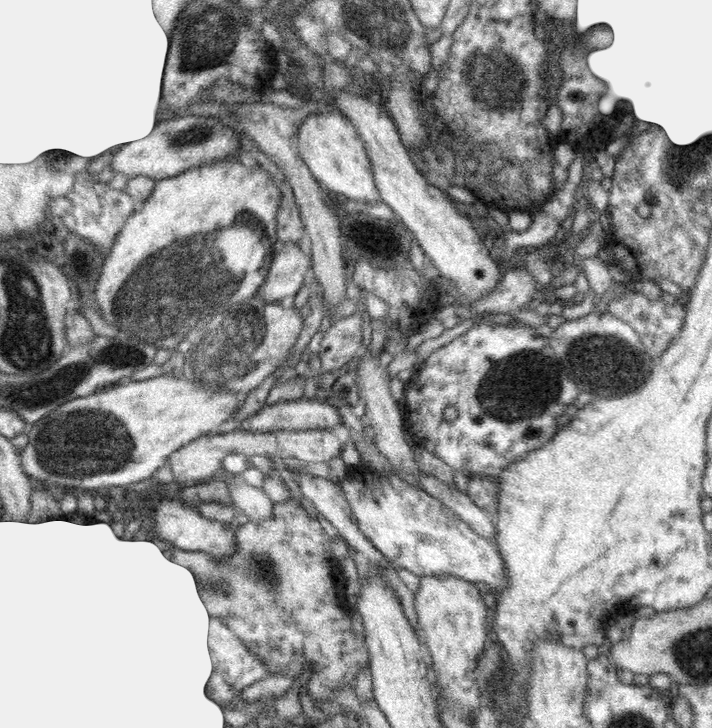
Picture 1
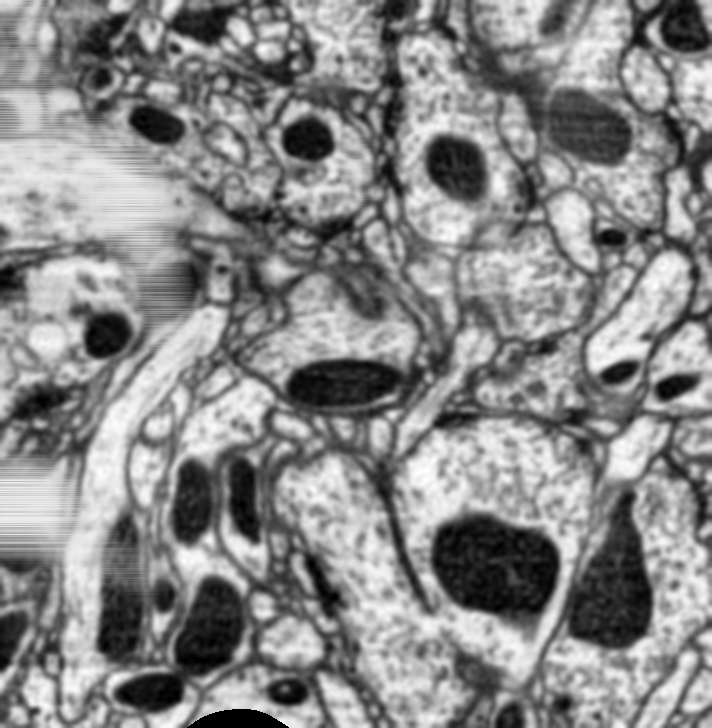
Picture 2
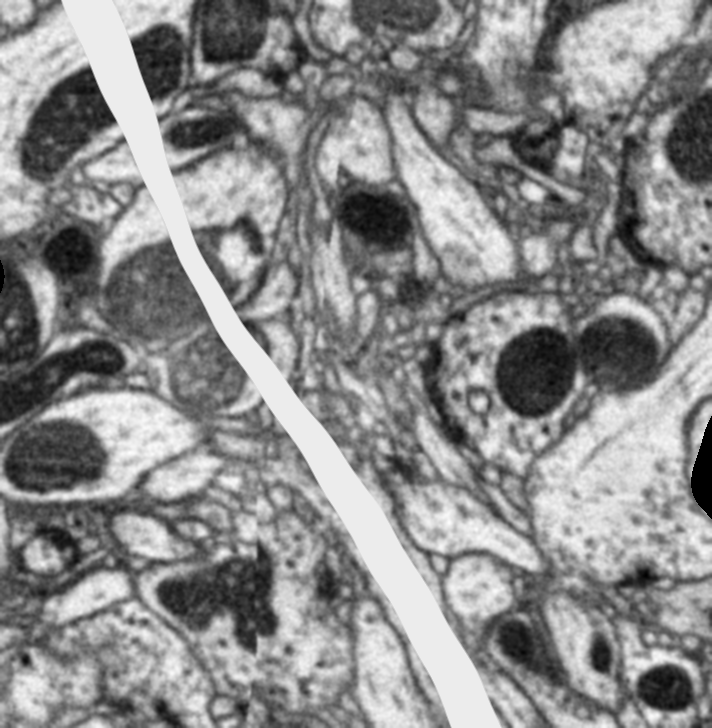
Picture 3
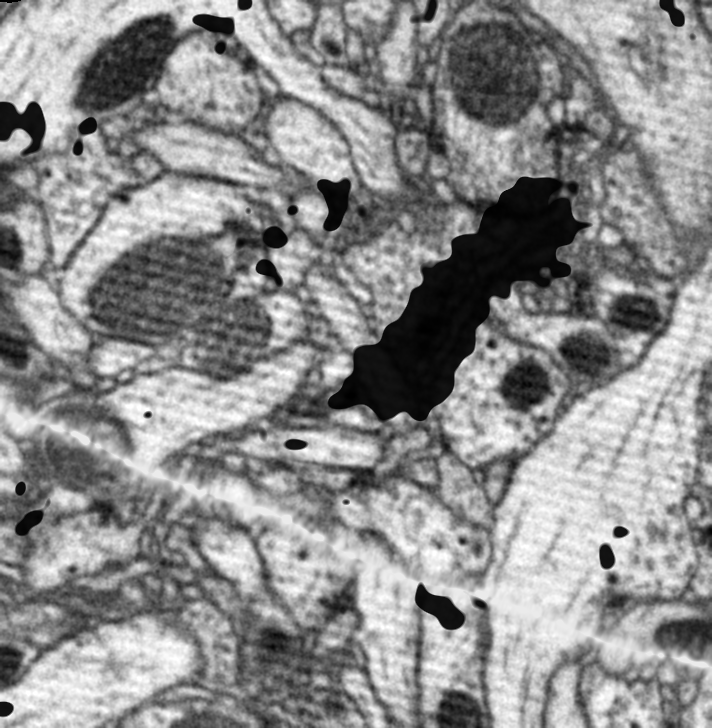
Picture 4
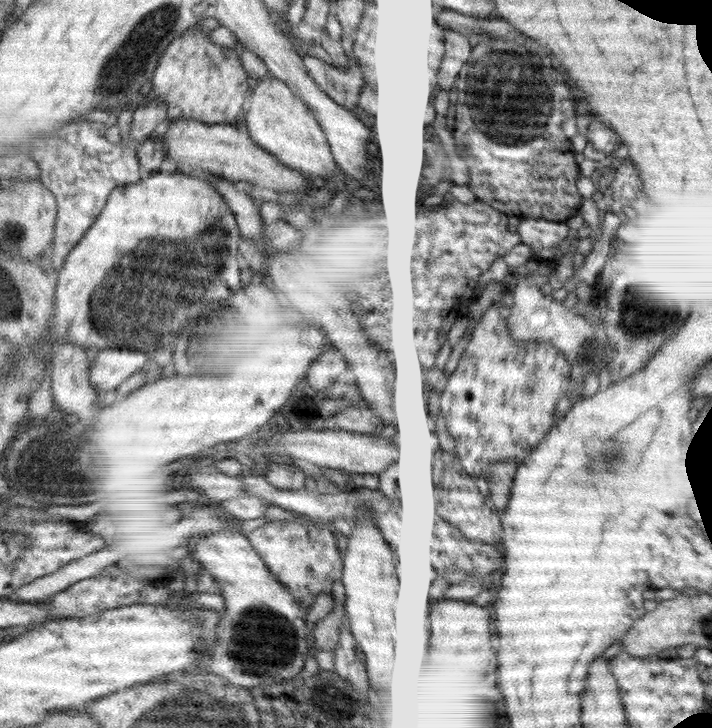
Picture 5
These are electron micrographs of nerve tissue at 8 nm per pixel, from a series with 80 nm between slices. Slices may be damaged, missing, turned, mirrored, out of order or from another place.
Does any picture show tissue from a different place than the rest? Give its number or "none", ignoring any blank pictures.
2

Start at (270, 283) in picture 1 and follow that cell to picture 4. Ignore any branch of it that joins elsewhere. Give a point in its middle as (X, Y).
(289, 258)

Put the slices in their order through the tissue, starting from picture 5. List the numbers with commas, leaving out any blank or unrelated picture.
5, 4, 1, 3

